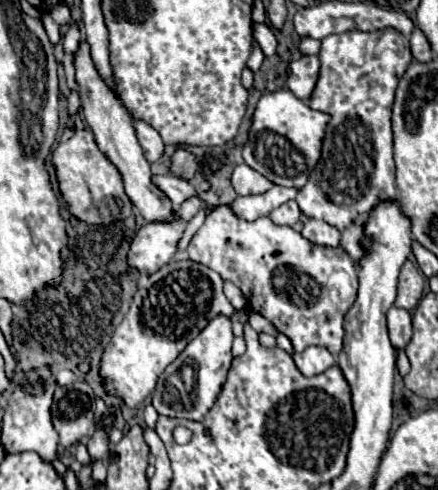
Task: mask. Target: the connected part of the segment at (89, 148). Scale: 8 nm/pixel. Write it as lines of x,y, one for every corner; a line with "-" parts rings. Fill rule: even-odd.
76,130
70,140
60,142
52,152
52,164
56,170
60,194
74,218
90,224
110,224
132,214
132,202
122,188
120,172
98,150
90,130

